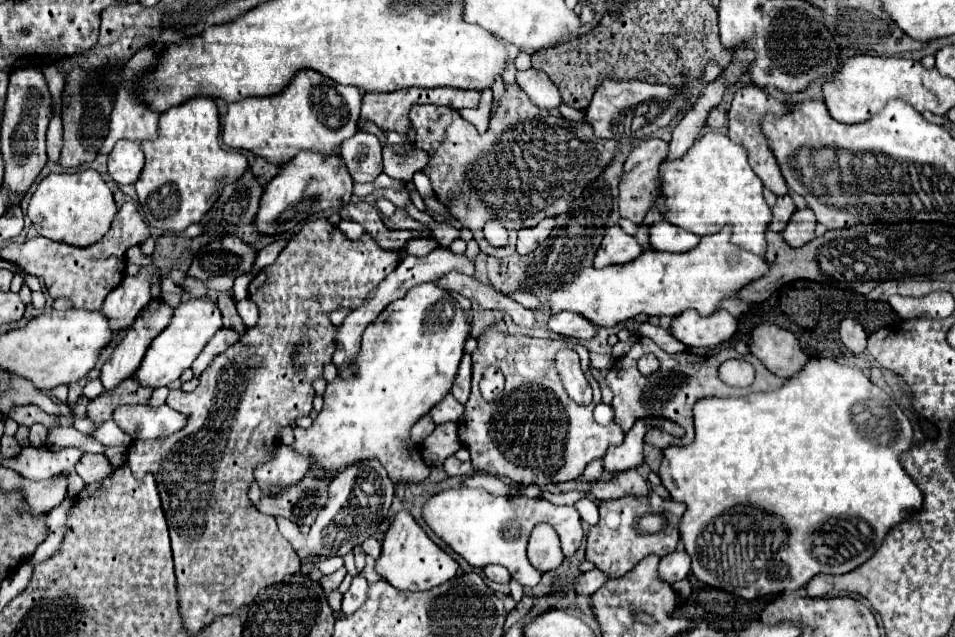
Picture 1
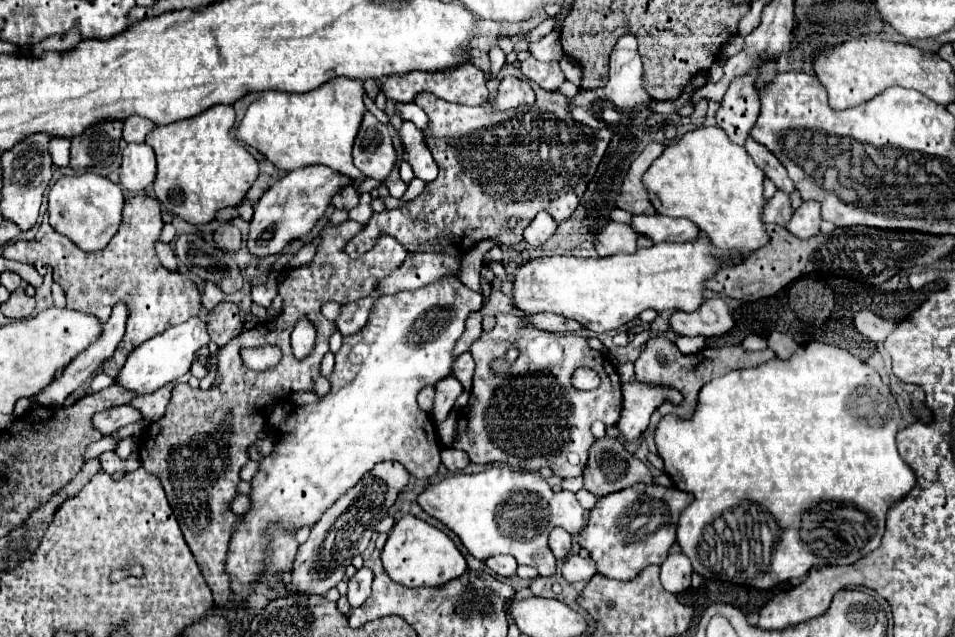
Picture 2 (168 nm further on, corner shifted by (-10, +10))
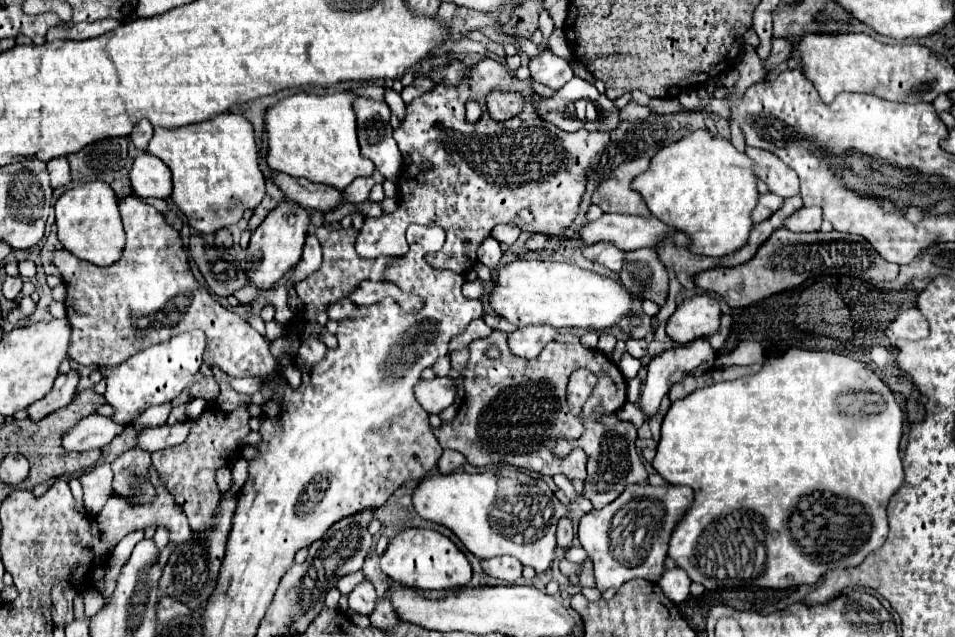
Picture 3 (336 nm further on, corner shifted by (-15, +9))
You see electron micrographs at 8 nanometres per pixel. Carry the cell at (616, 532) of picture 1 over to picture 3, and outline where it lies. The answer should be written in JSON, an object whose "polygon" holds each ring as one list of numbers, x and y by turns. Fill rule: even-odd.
{"polygon":[[627,486,619,498,615,498,611,504,607,504,603,510,589,510,581,522,579,522,579,542,585,548,587,556,593,560,595,566,595,580,597,588,601,592,613,588,617,590,631,578,647,578,651,582,657,582,661,574,665,572,665,558,669,548,669,538,675,530,675,526,681,522,689,506,693,504,693,490,689,486],[615,514,625,514,619,524,613,524]]}

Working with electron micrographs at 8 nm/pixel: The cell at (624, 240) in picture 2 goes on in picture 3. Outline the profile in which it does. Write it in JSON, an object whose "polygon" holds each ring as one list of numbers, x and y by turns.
{"polygon":[[597,242,597,244,585,246,583,256,589,258,589,260,601,262,611,272,619,272,623,268,623,262,625,262,625,250,617,248,611,242]]}

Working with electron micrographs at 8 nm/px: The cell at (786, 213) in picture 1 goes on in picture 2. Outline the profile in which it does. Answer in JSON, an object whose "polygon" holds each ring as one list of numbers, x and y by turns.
{"polygon":[[776,191,772,199,766,201,764,211,762,211,762,221,764,223,778,223,786,225,792,217,792,207,790,207,790,197,782,191]]}

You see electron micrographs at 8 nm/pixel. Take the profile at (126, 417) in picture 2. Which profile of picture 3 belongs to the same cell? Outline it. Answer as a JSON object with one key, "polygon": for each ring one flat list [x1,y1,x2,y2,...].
{"polygon":[[89,414,87,418,83,418,79,424,75,424,75,428,71,428,65,434,63,446,67,446,67,450,75,450,75,452,103,448,115,436,119,436,123,432,123,428,125,428,123,424,111,420,109,416]]}

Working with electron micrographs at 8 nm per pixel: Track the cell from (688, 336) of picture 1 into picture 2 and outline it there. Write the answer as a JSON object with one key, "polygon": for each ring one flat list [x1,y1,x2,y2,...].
{"polygon":[[714,297,706,299,704,305,700,305,692,313,684,311,674,311,670,317,670,329,676,335,686,335,686,337,714,337,730,331,734,327,734,319,730,315,728,305]]}

